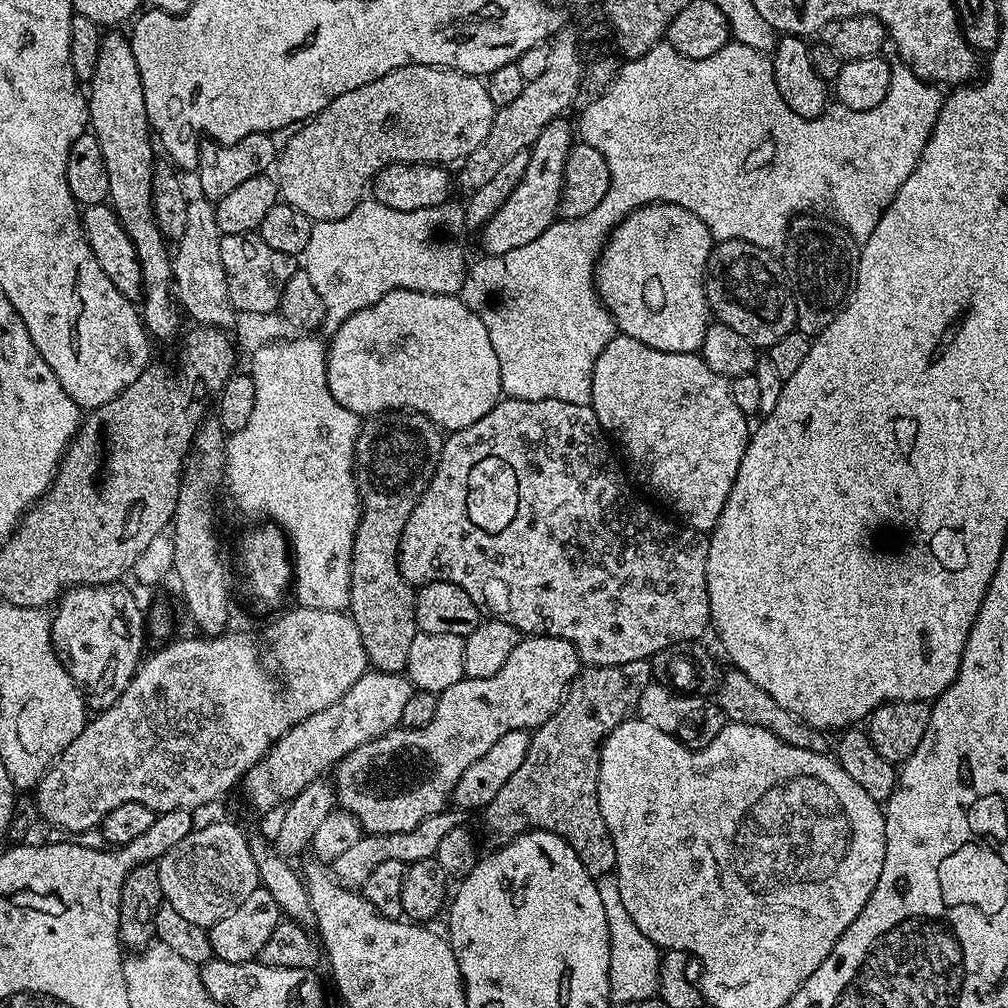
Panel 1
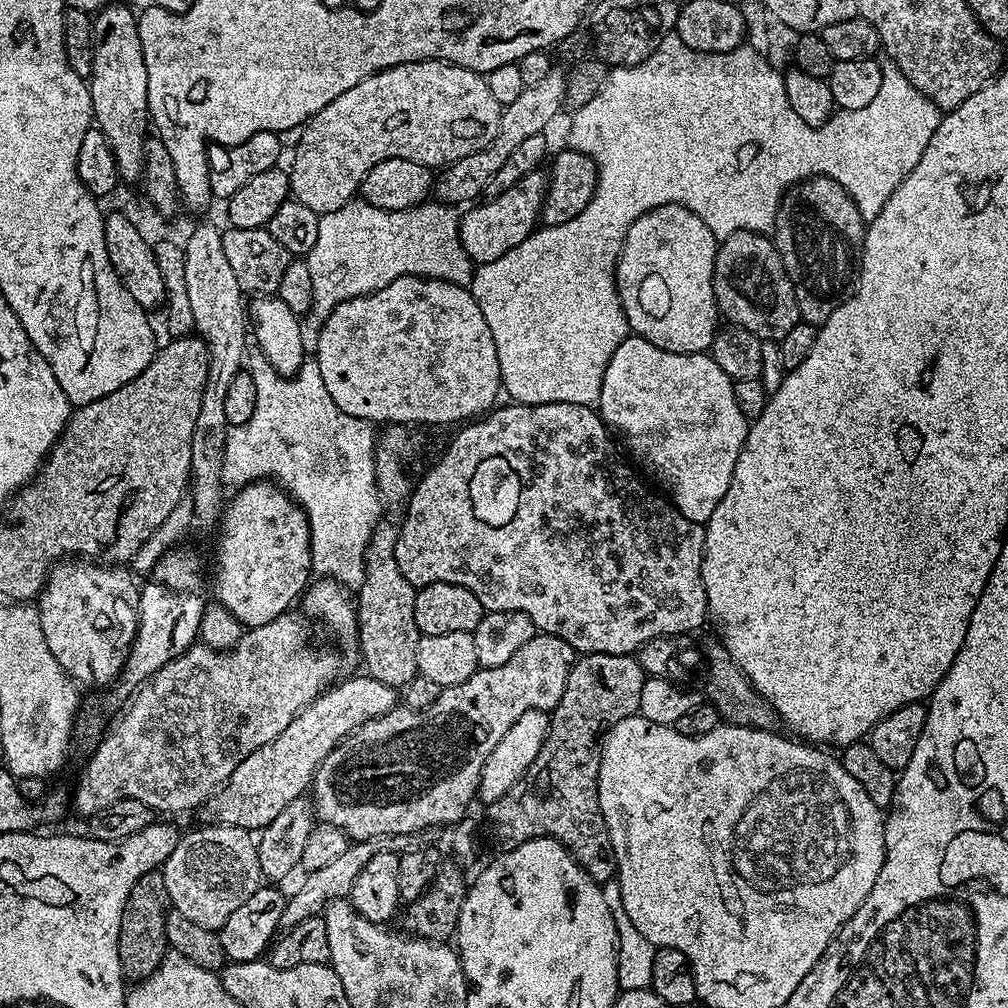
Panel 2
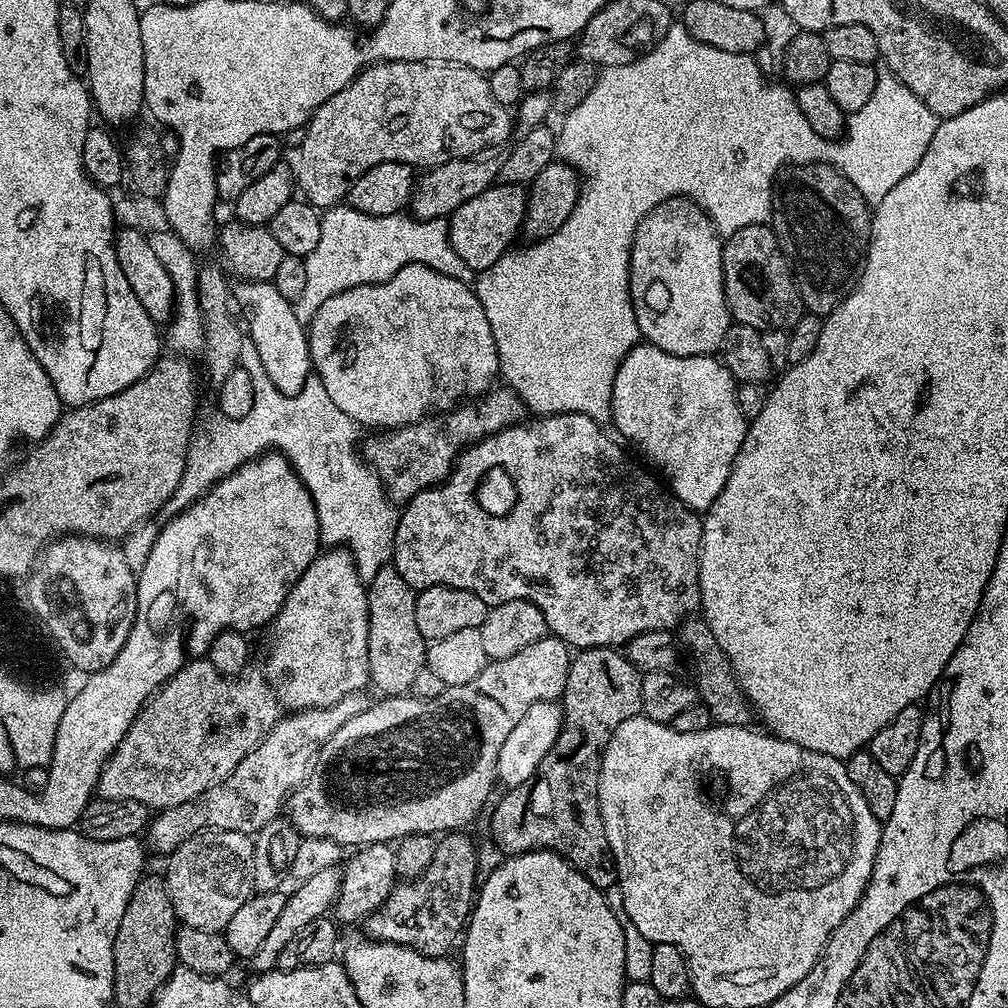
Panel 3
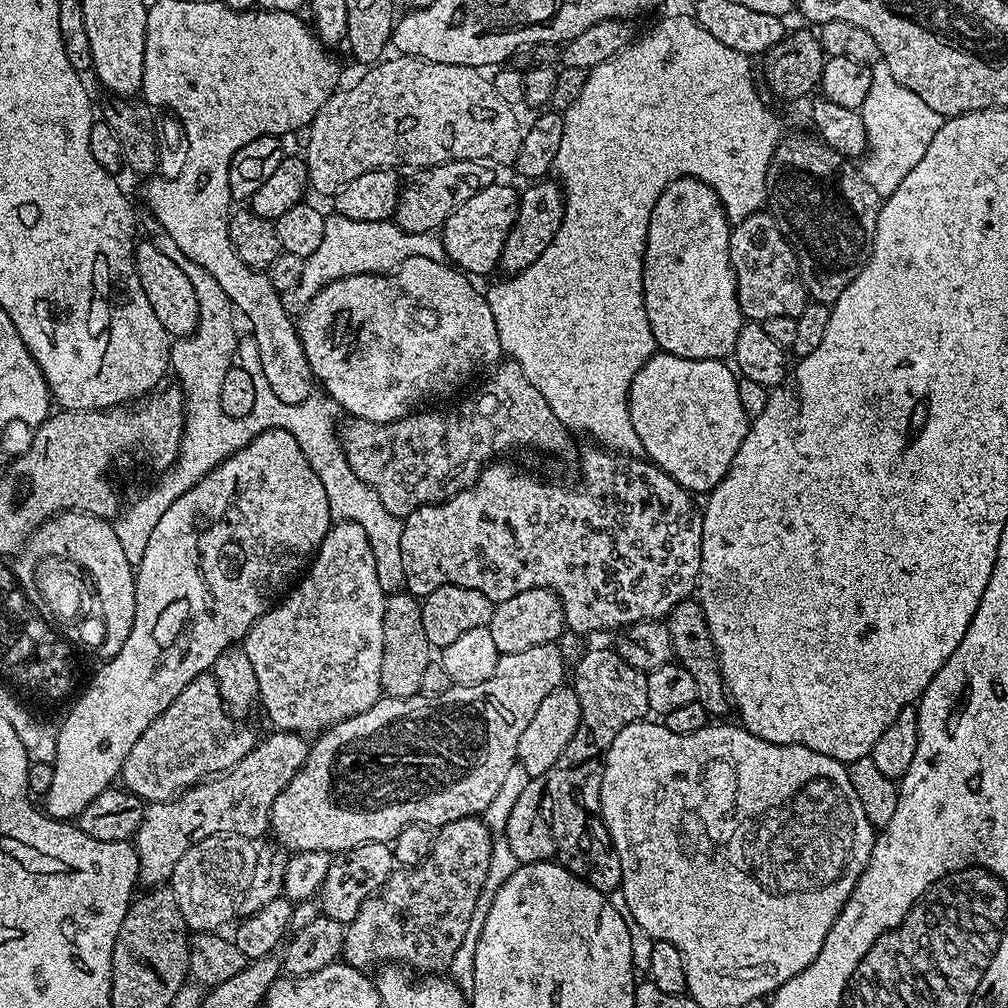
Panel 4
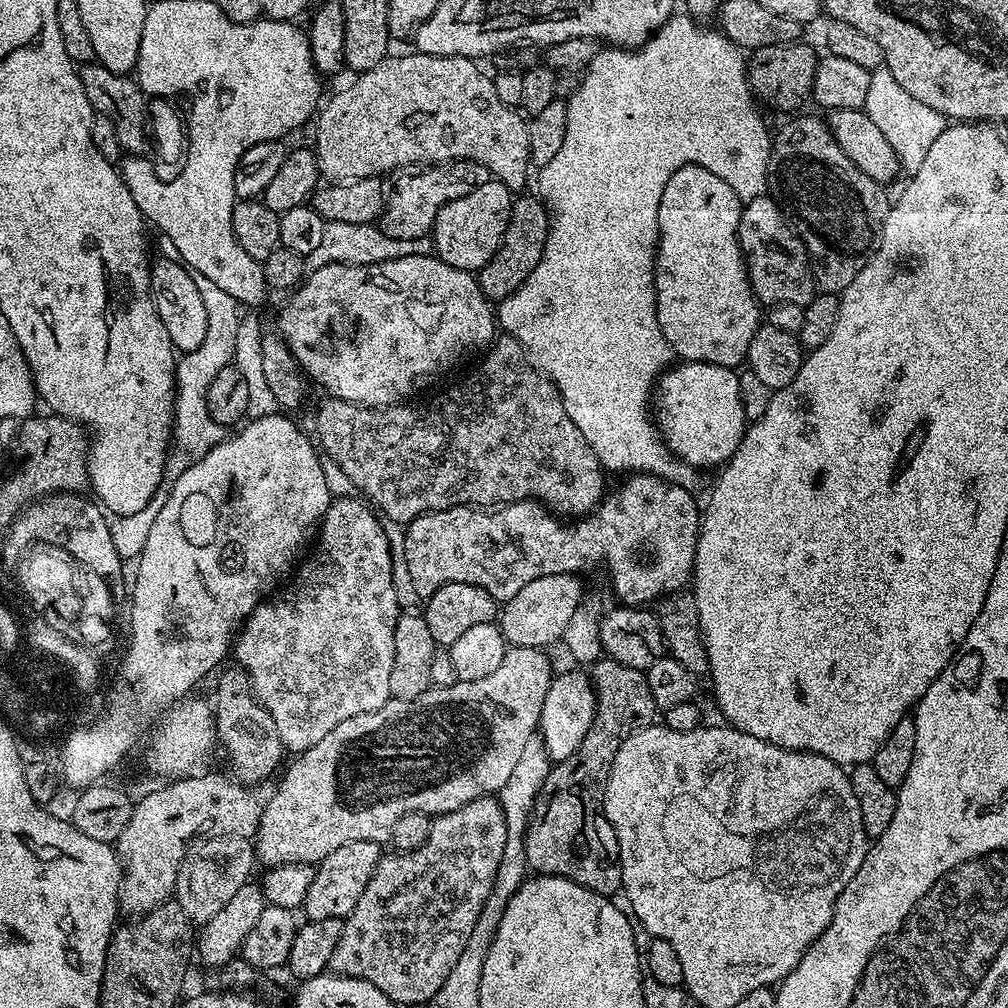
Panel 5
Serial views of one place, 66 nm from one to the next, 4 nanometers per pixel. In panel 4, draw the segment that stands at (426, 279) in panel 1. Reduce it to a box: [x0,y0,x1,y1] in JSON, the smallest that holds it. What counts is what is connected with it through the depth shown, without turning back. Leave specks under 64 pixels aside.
[280,214,444,314]

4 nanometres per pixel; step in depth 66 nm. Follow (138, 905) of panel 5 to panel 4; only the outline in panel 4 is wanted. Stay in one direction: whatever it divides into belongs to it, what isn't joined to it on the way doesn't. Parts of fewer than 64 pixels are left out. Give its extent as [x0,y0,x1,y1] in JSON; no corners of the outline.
[134,731,309,886]

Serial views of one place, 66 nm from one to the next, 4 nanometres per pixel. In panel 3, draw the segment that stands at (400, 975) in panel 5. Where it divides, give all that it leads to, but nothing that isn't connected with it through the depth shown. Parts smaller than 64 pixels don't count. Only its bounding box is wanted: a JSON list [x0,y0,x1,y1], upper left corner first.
[366,830,478,957]

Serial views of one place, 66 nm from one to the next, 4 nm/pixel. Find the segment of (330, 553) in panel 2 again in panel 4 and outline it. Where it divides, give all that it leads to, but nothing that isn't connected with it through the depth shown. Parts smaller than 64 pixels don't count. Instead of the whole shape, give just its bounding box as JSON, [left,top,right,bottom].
[232,334,404,594]

